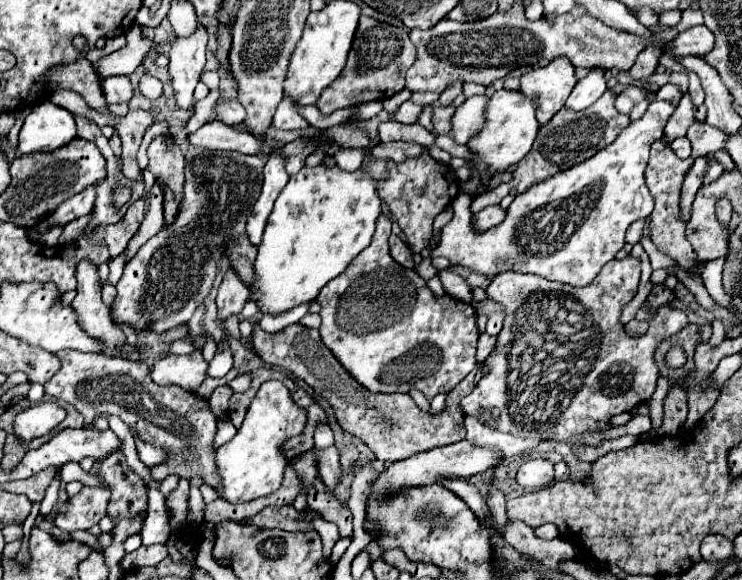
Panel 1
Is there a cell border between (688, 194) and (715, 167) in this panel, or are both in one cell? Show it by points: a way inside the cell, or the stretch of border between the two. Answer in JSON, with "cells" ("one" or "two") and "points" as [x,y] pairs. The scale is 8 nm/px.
{"cells":"two","points":[[703,184],[703,172],[706,170],[707,167],[708,156]]}

